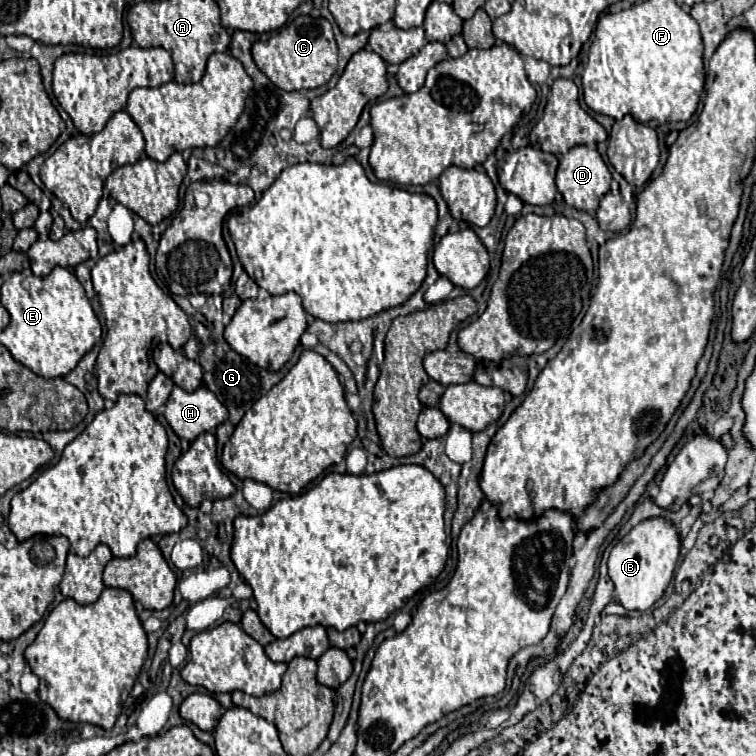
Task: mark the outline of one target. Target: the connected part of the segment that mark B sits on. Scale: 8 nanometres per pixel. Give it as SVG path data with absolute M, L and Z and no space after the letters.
M647 519L633 527L613 549L607 561L609 579L615 585L615 601L627 611L649 609L659 601L673 577L679 559L679 531L665 519Z

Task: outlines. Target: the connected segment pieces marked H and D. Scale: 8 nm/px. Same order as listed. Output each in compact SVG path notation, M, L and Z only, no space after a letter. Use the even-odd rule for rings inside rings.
M175 385L165 403L165 419L181 439L193 441L203 431L215 431L227 419L227 409L205 385L191 393Z
M575 145L565 155L559 157L555 181L557 181L558 191L563 195L567 205L581 209L581 211L595 211L599 205L599 199L609 191L611 171L605 165L605 161L597 149L589 149L587 145Z

